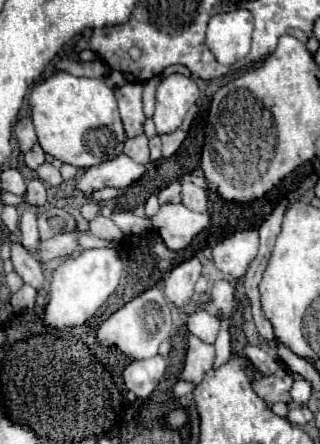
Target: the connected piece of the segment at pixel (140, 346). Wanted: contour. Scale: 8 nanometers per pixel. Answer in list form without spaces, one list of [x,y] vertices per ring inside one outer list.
[[[159,288],[145,290],[131,302],[127,302],[123,308],[119,308],[115,314],[111,314],[97,330],[97,342],[101,346],[117,348],[129,358],[143,360],[157,354],[159,344],[169,336],[171,332],[171,310],[167,306],[167,300]]]

